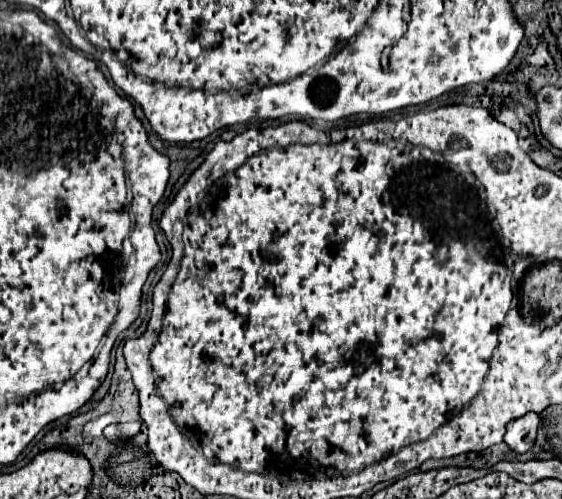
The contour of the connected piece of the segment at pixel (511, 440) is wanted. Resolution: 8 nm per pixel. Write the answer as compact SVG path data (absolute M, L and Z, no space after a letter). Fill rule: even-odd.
M529 413L529 415L521 417L521 419L515 419L507 427L505 443L515 453L527 453L533 447L533 443L535 443L537 427L539 427L539 415L537 413Z

